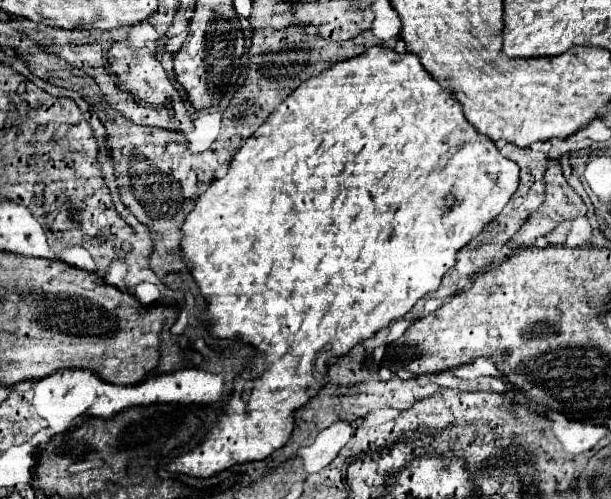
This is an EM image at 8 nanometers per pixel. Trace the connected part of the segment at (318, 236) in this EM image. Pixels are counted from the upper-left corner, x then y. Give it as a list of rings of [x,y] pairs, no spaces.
[[[375,46],[369,48],[365,54],[345,62],[337,62],[323,74],[303,82],[293,94],[285,98],[285,102],[281,102],[269,114],[269,118],[257,128],[257,132],[245,140],[245,144],[233,156],[227,174],[215,180],[197,198],[195,208],[183,222],[183,240],[179,252],[207,302],[201,320],[205,320],[213,338],[237,338],[257,348],[259,354],[253,354],[247,360],[247,366],[235,377],[231,398],[227,398],[217,418],[217,424],[209,430],[203,442],[191,452],[175,458],[167,466],[167,470],[195,478],[211,478],[223,470],[229,470],[235,464],[265,460],[275,450],[283,448],[293,432],[293,412],[301,406],[307,406],[313,394],[317,394],[329,382],[327,368],[333,364],[333,358],[349,354],[355,344],[373,338],[381,328],[389,326],[393,320],[403,318],[419,298],[437,290],[445,272],[455,266],[457,252],[497,218],[497,214],[515,194],[517,186],[517,164],[503,158],[495,144],[479,134],[465,120],[461,104],[449,94],[449,90],[445,90],[439,82],[431,78],[431,74],[421,66],[415,54],[397,54],[393,50]]]

